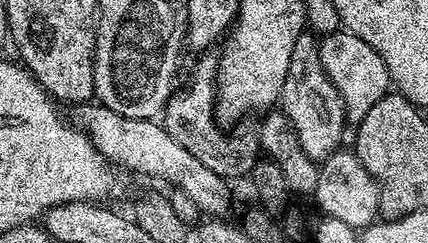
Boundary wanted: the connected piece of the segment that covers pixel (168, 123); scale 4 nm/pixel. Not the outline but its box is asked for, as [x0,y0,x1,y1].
[162,52,258,176]

